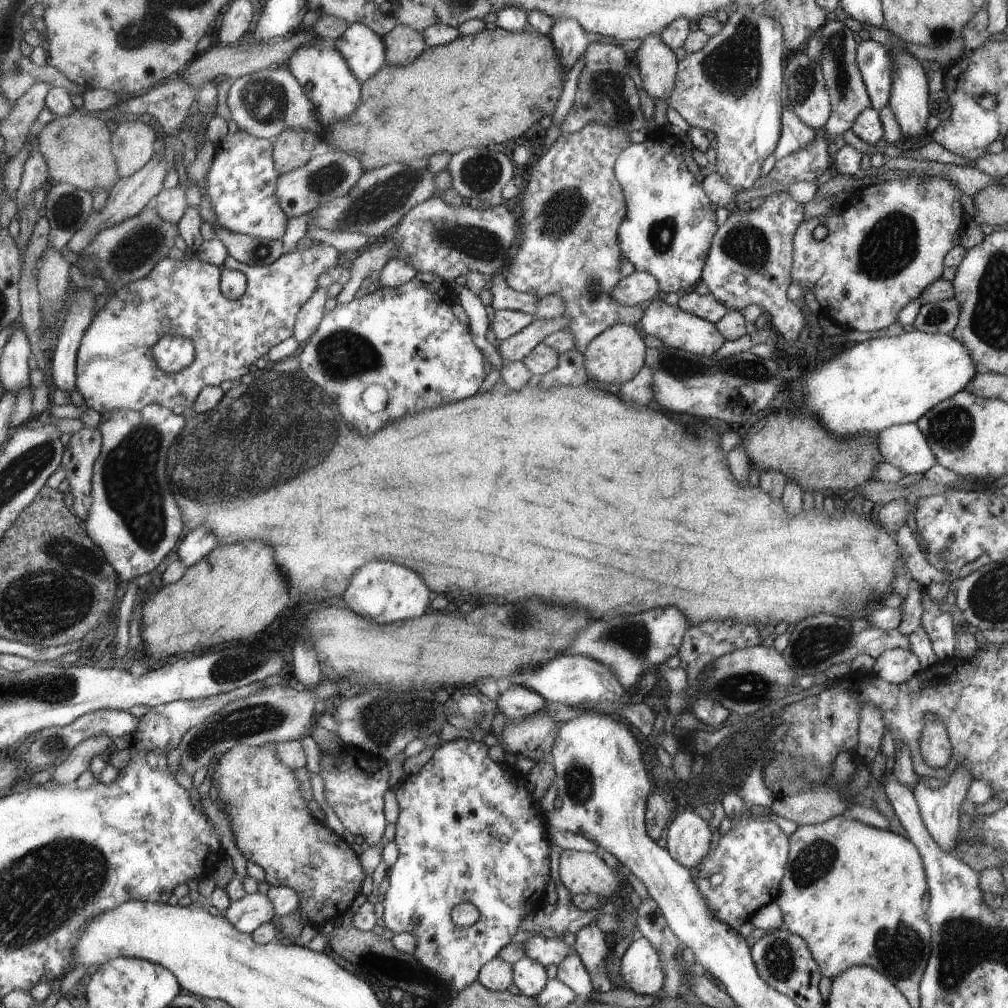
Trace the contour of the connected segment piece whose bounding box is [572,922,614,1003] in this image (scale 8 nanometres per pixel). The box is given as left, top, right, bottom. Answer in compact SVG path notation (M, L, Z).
M592 922L581 928L575 935L576 942L572 948L585 964L592 986L597 991L594 1000L603 1002L601 994L614 988L605 961L611 949L606 945L606 933Z

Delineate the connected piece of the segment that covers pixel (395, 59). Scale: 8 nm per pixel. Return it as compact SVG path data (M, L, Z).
M399 25L388 35L383 36L387 47L388 65L406 66L426 50L426 37L408 25Z

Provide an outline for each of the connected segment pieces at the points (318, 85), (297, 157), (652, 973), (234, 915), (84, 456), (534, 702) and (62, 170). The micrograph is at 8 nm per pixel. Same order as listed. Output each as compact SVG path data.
M320 38L300 45L286 66L303 86L316 114L329 125L354 114L362 103L362 82L351 71L342 53L327 40Z
M285 128L272 139L275 165L279 173L285 173L306 164L313 156L319 138L306 129Z
M641 937L623 948L625 954L621 958L621 978L636 994L657 995L657 993L664 987L666 976L663 971L663 964L655 945L651 943L646 937Z
M246 893L240 900L231 901L226 917L240 932L251 933L261 924L275 921L276 914L266 893Z
M84 427L72 434L63 460L68 470L68 480L75 494L75 513L85 522L91 517L94 504L95 464L103 451L104 433L92 427Z
M512 684L500 693L496 704L506 718L525 718L534 712L544 709L547 700L535 690Z
M81 110L57 117L48 123L39 141L41 151L49 162L52 184L70 183L92 194L99 188L112 191L122 180L117 156L113 152L114 126Z

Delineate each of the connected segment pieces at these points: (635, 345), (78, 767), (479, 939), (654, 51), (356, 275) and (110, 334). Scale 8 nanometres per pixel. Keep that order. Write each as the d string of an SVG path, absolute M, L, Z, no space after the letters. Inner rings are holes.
M620 323L607 328L602 335L596 336L588 343L586 352L582 353L586 358L587 376L589 382L598 387L614 390L617 386L635 378L645 366L646 350L650 343L638 326Z
M103 734L99 737L86 739L72 751L72 754L59 767L55 768L52 780L58 785L72 785L92 766L92 760L100 755L106 758L114 749L112 735Z
M463 738L448 742L435 750L419 772L407 775L396 786L400 812L394 842L399 848L399 857L388 868L389 889L380 922L395 935L410 933L416 937L413 955L424 969L436 974L440 998L445 998L448 992L444 982L454 986L454 990L474 983L482 968L511 942L520 919L545 905L550 846L544 820L538 807L534 808L534 802L524 800L528 792L520 792L522 780L512 776L502 764L490 760L488 747L482 741ZM462 903L473 904L479 910L479 919L464 932L451 919L452 909Z
M650 35L631 57L638 67L645 91L656 102L667 103L677 79L675 52L659 35Z
M388 239L380 246L374 246L370 250L362 252L350 268L350 280L342 286L342 290L336 297L338 303L348 303L354 299L355 293L360 288L362 281L372 272L378 272L398 252L399 242Z
M326 243L315 244L313 248L282 255L272 264L254 266L242 264L228 255L223 266L219 267L205 263L198 256L197 259L192 258L194 256L188 251L180 261L163 258L143 279L119 285L116 296L109 300L87 330L79 352L77 388L88 406L102 415L116 409L138 412L148 405L164 405L171 409L176 406L190 408L204 387L218 386L224 380L238 380L250 373L248 368L260 356L266 356L274 344L294 335L294 320L298 318L303 304L318 290L318 276L338 265L341 252ZM222 269L240 271L247 276L247 291L241 297L229 299L222 294ZM166 335L193 340L195 346L193 362L175 373L162 370L152 350Z

